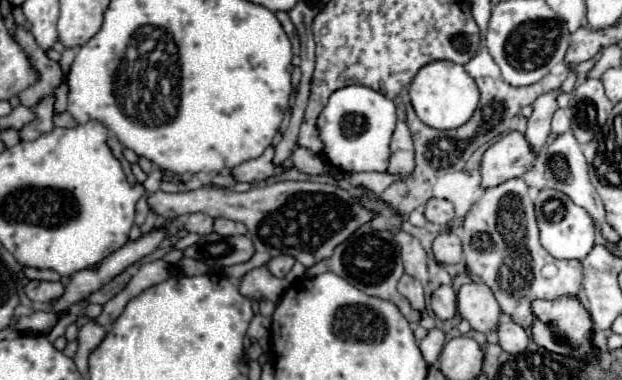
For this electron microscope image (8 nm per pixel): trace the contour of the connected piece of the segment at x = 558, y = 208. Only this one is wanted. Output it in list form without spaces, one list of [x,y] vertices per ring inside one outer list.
[[[544,188],[538,194],[538,198],[534,200],[534,206],[536,206],[538,228],[540,228],[540,242],[554,258],[582,260],[582,256],[590,252],[590,248],[594,246],[594,222],[584,208],[576,206],[566,194],[554,192],[550,188]]]

